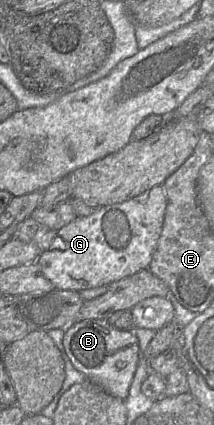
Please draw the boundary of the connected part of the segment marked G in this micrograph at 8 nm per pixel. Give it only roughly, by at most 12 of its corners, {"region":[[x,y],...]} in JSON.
{"region":[[159,185],[78,216],[36,263],[55,289],[147,270],[166,205]]}

